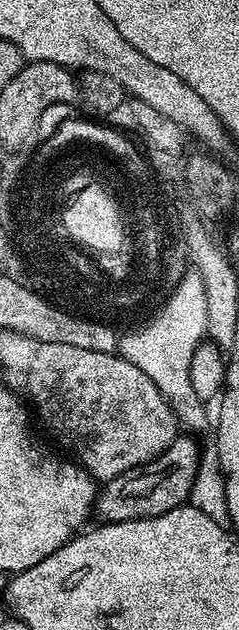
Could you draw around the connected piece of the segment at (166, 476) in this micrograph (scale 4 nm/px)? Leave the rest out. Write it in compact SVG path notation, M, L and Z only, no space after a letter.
M179 436L158 458L148 464L132 468L119 478L101 483L96 499L96 514L103 523L127 522L141 518L155 518L172 508L189 503L192 484L196 480L196 468L202 463L202 450L197 437Z

